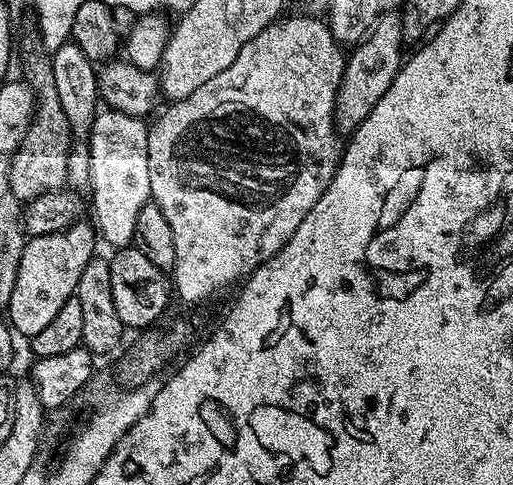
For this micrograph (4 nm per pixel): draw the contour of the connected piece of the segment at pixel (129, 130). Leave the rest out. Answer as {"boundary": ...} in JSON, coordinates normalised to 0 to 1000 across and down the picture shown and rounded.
{"boundary":[[[205,223],[189,231],[179,266],[172,272],[172,309],[175,311],[175,447],[183,470],[220,515],[248,513],[261,493],[261,460],[269,460],[269,435],[296,404],[292,394],[292,336],[288,334],[288,270],[290,260],[261,237],[246,237],[228,225]]]}

